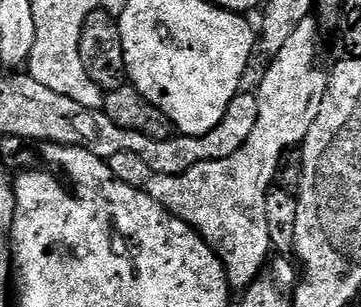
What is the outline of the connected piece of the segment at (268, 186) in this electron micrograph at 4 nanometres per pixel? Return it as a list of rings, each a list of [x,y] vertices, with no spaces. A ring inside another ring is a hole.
[[[314,16],[302,19],[297,31],[286,40],[279,53],[273,57],[272,65],[264,71],[259,89],[257,88],[257,127],[253,127],[253,132],[249,139],[245,139],[241,151],[233,151],[229,159],[197,163],[197,167],[189,167],[189,171],[181,175],[157,173],[145,190],[152,199],[161,203],[163,209],[168,209],[172,215],[191,226],[204,243],[223,260],[227,281],[235,291],[248,289],[259,278],[272,256],[273,246],[269,239],[269,218],[265,213],[265,205],[267,194],[275,185],[281,155],[286,149],[302,146],[303,140],[309,135],[309,127],[313,127],[313,123],[317,123],[317,115],[321,115],[321,103],[323,96],[327,94],[329,73],[326,68],[319,66],[319,29],[321,30],[320,22]]]

